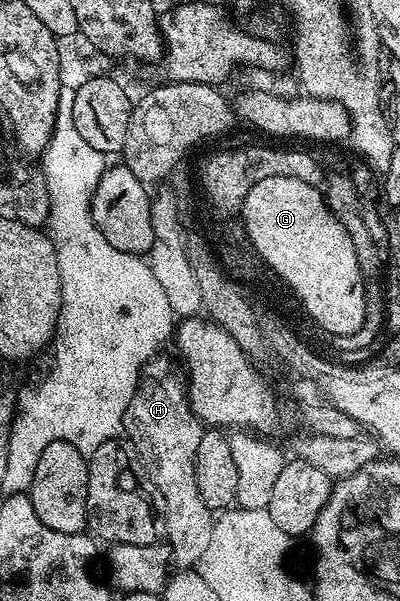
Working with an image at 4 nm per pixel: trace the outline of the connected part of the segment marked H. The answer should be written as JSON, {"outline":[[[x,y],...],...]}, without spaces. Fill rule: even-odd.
{"outline":[[[162,357],[154,358],[145,364],[143,374],[140,376],[137,391],[131,397],[131,403],[125,410],[124,434],[128,442],[132,443],[136,458],[139,460],[152,490],[161,494],[161,503],[165,506],[163,511],[163,535],[167,540],[174,560],[181,565],[193,565],[201,558],[207,549],[207,541],[211,541],[211,529],[214,516],[203,505],[203,497],[199,497],[199,485],[195,485],[195,452],[199,449],[199,437],[203,424],[193,414],[187,394],[187,383],[173,372],[173,367]]]}

